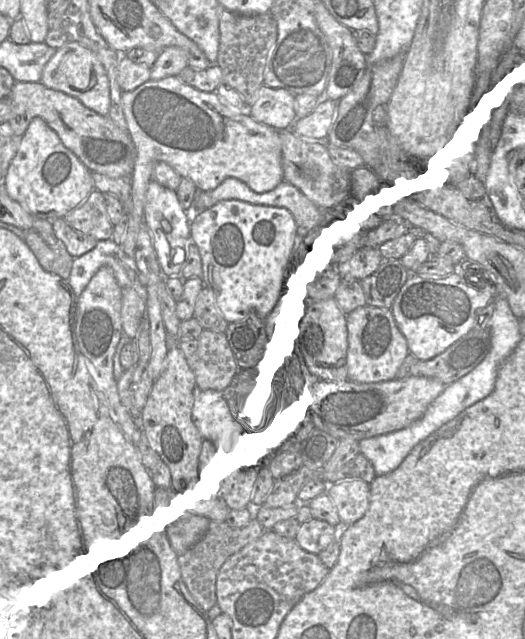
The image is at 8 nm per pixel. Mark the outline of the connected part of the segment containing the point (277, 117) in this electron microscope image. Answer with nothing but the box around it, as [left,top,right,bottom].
[248,86,296,130]

